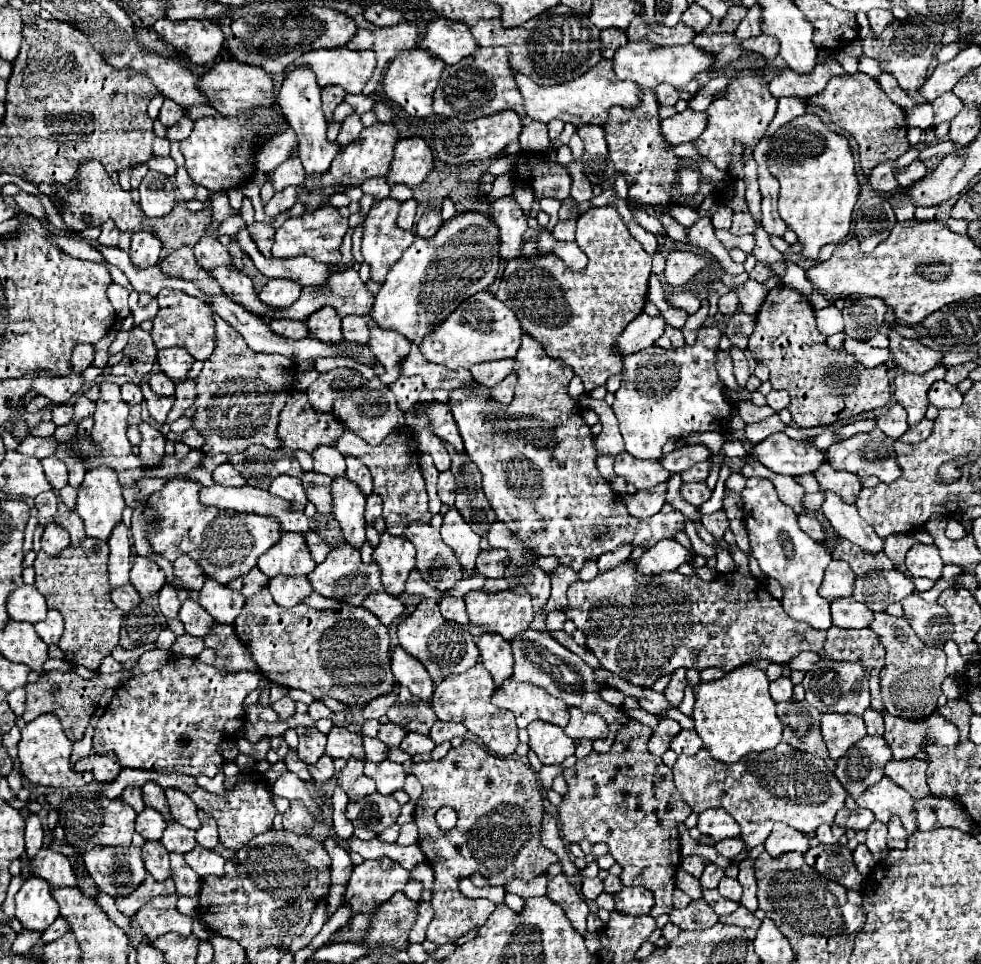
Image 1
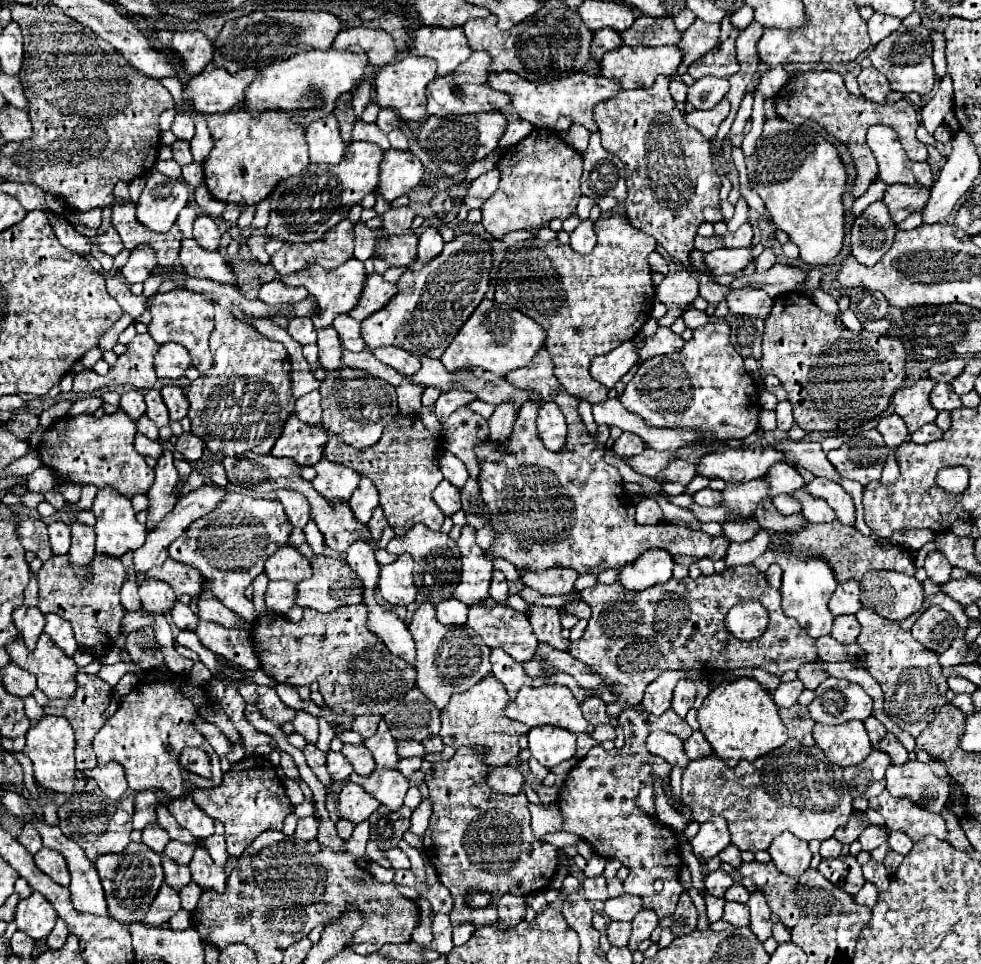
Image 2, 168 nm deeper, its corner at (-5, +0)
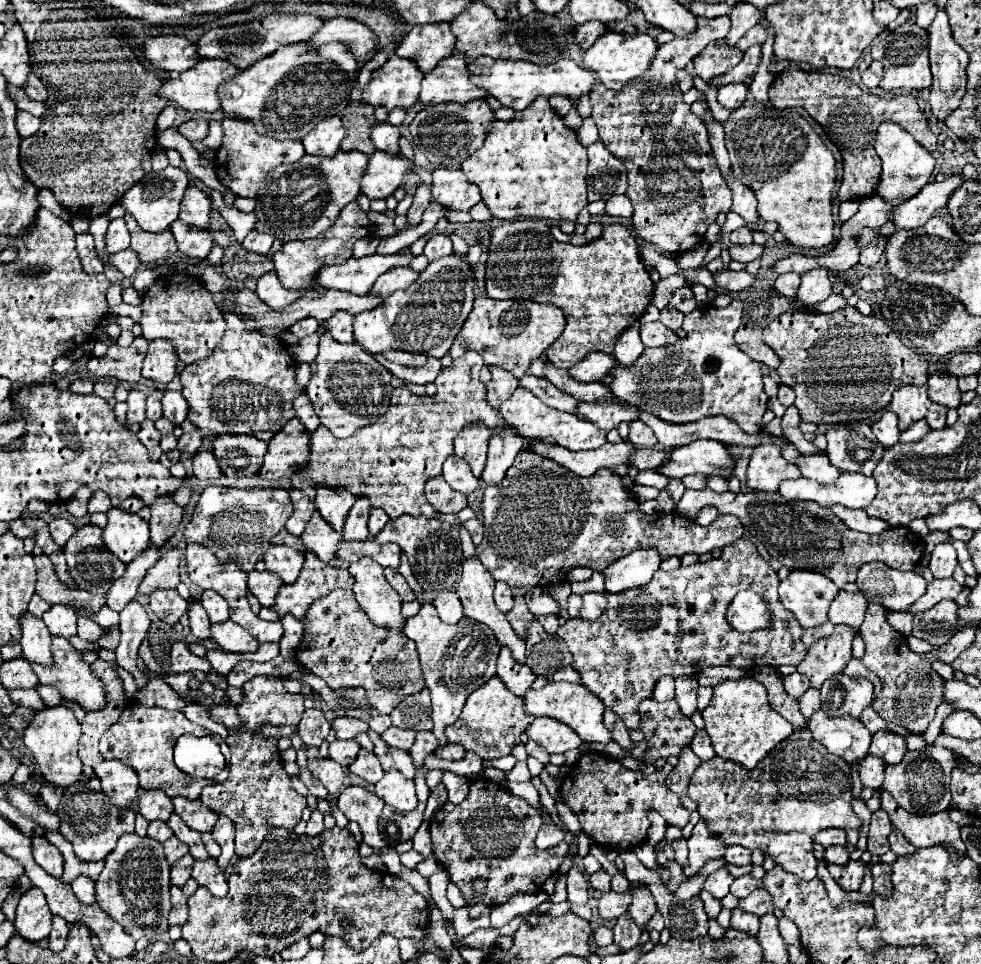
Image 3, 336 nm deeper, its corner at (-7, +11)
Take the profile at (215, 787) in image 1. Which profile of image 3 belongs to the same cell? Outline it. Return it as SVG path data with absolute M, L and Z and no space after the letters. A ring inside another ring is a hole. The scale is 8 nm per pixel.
M90 778L86 782L64 788L64 796L58 804L56 814L60 818L58 832L74 846L74 854L84 862L104 860L114 850L116 840L122 834L134 832L136 818L134 810L118 810L114 804L110 804L110 798L102 792L98 778Z

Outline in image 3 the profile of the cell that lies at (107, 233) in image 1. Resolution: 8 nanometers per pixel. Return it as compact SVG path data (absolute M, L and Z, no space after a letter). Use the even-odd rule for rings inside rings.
M116 218L110 222L108 234L106 234L106 252L120 252L130 246L130 234L124 224L124 218Z

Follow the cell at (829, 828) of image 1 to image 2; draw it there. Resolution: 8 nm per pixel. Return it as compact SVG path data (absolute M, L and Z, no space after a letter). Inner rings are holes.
M830 837L830 839L824 839L822 841L822 847L820 847L820 855L824 859L830 859L830 857L838 857L842 853L842 845L836 843L836 837Z

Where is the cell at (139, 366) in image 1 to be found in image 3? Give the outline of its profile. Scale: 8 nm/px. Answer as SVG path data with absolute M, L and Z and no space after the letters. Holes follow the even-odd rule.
M142 336L134 338L132 346L128 348L112 344L102 358L94 356L88 360L88 370L94 376L114 376L122 382L136 384L140 380L140 370L146 350L148 350L148 340Z

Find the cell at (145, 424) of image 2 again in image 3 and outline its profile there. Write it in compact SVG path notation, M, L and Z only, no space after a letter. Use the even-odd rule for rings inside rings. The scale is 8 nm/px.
M144 420L144 422L140 424L140 432L138 432L136 436L138 436L138 440L148 448L148 456L150 456L154 462L158 462L160 456L162 456L162 450L160 450L160 438L162 438L162 434L154 428L154 422Z

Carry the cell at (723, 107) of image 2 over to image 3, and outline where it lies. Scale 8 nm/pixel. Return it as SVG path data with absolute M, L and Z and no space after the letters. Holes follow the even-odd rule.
M734 82L734 84L726 84L720 88L718 102L726 110L734 110L746 102L746 96L748 96L748 86L744 82Z

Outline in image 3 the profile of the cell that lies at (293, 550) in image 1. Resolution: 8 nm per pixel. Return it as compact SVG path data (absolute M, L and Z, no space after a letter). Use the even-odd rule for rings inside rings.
M270 546L264 556L266 570L280 576L284 584L294 584L304 564L304 554L290 546Z

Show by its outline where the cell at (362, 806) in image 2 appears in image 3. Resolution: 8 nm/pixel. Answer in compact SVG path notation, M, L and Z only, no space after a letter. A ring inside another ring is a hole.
M350 786L344 788L338 796L338 808L348 820L354 820L360 830L362 830L362 840L374 848L376 854L384 852L388 846L380 838L378 832L378 816L382 814L384 802L378 800L376 794L360 788L360 786Z

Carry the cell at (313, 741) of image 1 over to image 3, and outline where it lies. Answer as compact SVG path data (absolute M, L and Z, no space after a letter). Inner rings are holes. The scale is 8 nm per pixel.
M330 758L308 760L308 768L314 778L318 778L330 794L338 794L344 786L344 768Z

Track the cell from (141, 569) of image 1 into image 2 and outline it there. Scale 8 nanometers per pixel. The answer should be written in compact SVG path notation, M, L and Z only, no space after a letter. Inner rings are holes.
M144 579L140 585L140 601L148 611L166 613L174 605L176 595L168 583L160 583L158 579Z

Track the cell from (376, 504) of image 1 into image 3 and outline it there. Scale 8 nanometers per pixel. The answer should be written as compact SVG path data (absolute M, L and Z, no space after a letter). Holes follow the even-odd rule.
M372 510L370 512L370 518L368 518L368 528L370 528L370 534L372 536L376 536L384 526L386 526L386 522L388 522L390 518L382 512L382 510Z

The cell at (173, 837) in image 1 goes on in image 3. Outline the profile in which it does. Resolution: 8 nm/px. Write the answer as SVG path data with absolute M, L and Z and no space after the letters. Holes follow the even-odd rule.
M174 836L174 838L170 838L170 840L164 842L164 852L166 852L168 864L172 866L176 860L180 860L182 856L188 854L188 848L186 848L186 844L182 844L180 840L176 840L176 836Z

